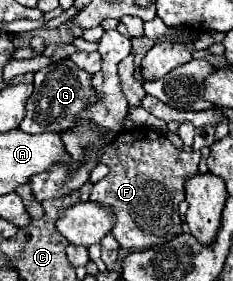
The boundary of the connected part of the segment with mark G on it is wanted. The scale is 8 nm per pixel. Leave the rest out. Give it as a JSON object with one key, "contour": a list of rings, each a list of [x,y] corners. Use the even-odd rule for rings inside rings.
{"contour":[[[69,58],[61,62],[53,62],[41,68],[39,72],[35,72],[35,80],[33,80],[35,90],[33,90],[33,96],[29,96],[25,104],[27,114],[19,128],[29,134],[65,132],[69,128],[75,128],[79,112],[83,112],[83,108],[87,108],[89,104],[97,102],[97,94],[91,86],[91,78],[93,76],[89,72],[85,72],[83,68],[77,68],[77,64],[73,64],[73,60]]]}

